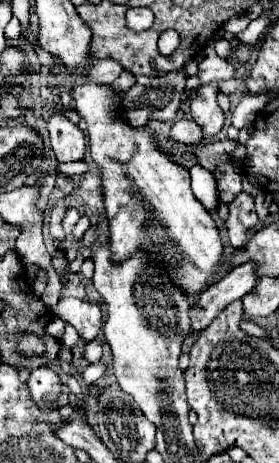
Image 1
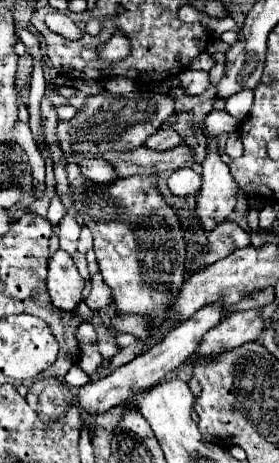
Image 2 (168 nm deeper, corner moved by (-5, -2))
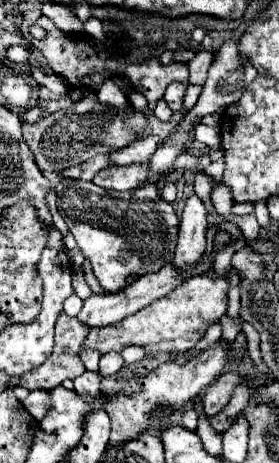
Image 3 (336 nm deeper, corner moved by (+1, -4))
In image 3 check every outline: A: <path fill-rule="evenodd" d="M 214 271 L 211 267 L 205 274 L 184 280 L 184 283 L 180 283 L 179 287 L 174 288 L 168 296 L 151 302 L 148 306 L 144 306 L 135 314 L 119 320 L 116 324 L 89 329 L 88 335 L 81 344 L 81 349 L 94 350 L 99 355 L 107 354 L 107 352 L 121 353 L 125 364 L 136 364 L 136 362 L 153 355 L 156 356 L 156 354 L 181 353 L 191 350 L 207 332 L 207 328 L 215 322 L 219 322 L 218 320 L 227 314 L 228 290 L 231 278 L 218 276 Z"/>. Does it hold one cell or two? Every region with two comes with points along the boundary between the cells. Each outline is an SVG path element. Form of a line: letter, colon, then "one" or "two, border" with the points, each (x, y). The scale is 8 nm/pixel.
A: two, border (121, 353), (127, 346), (132, 345), (141, 346), (152, 355)

